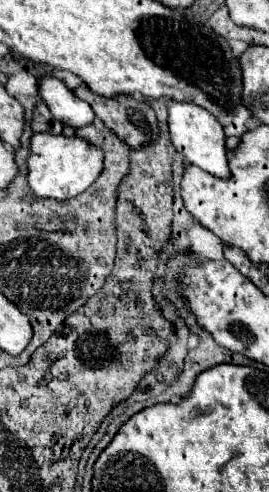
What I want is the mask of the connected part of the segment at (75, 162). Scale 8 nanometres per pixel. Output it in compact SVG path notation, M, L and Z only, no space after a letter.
M33 134L29 164L29 186L41 198L69 200L83 194L103 172L103 150L77 136L55 136L55 134Z

